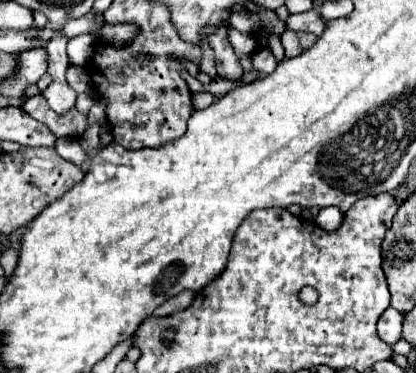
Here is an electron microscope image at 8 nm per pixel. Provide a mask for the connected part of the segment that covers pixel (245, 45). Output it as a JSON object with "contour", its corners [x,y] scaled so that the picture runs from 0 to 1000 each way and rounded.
{"contour":[[[563,72],[548,78],[548,110],[558,121],[558,131],[567,137],[572,153],[587,153],[587,147],[606,147],[620,137],[620,121],[615,121],[615,94],[611,88],[577,88],[567,83]]]}

